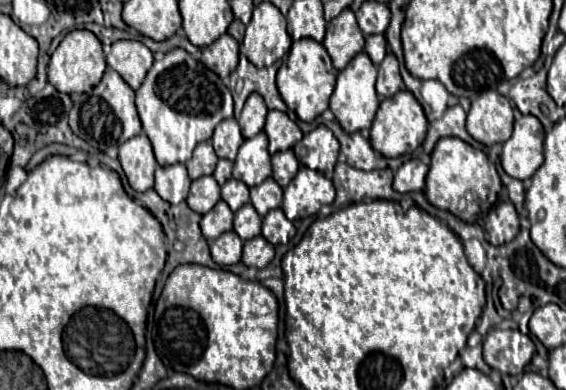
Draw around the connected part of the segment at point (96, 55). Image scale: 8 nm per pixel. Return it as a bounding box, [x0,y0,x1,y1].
[48,30,106,94]

